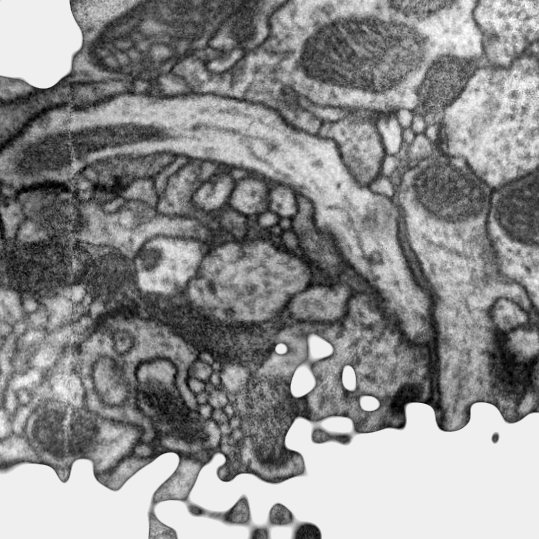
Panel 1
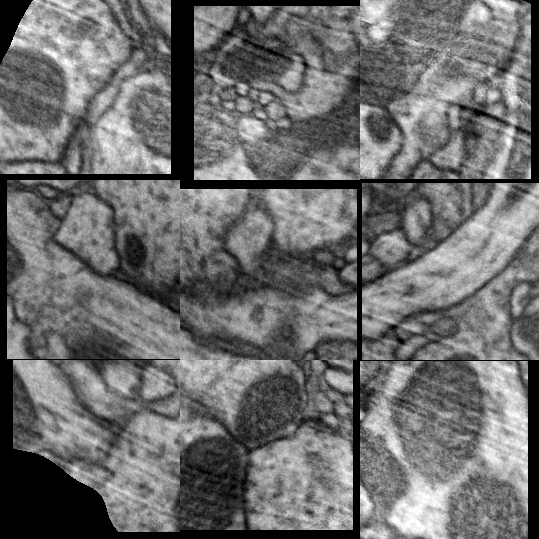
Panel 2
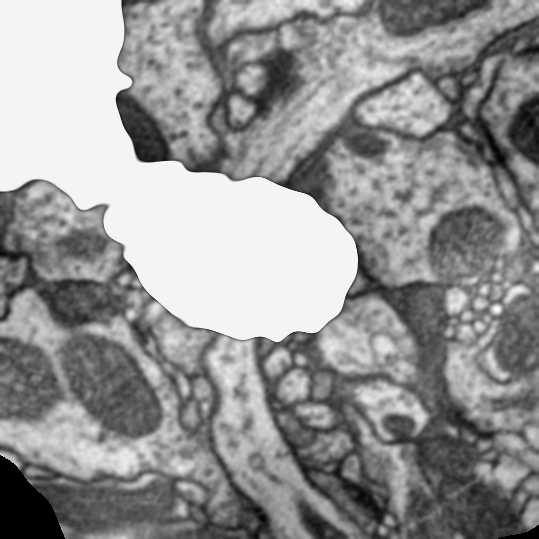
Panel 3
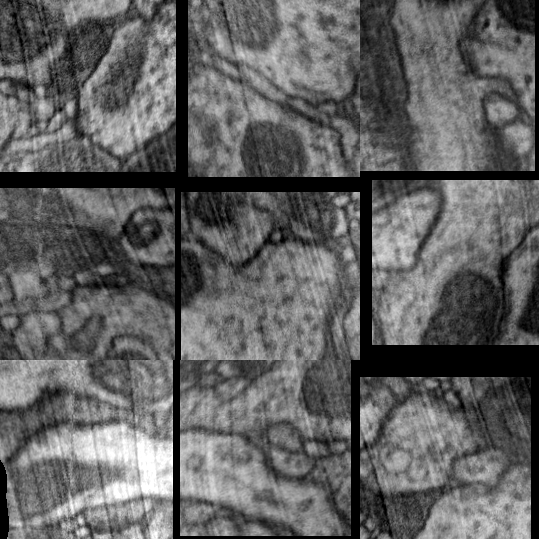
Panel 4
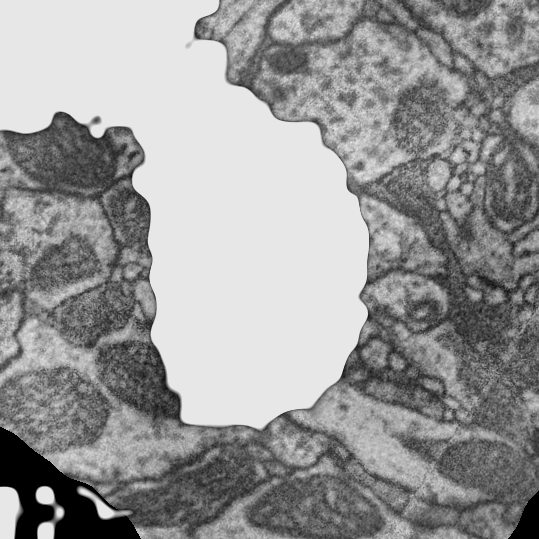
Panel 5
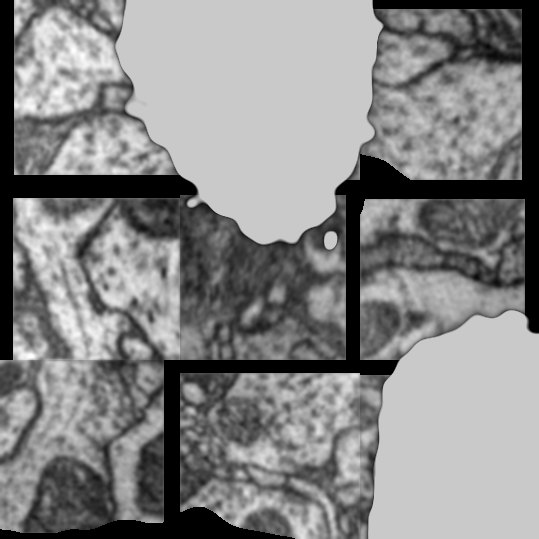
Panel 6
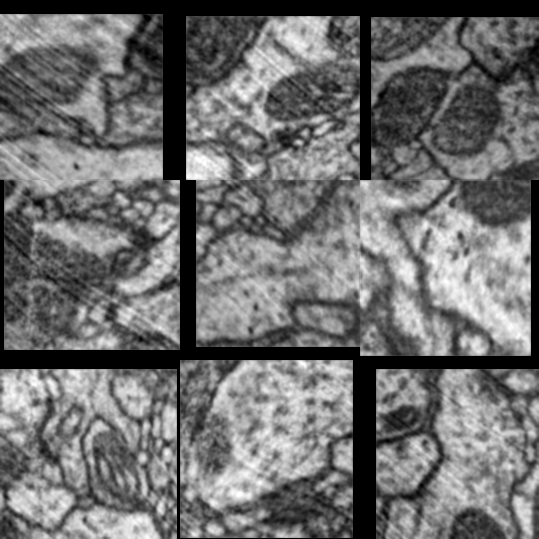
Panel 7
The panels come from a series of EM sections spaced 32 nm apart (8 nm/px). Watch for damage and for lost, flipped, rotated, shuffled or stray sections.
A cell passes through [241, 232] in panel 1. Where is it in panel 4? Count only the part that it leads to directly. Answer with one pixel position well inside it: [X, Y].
[393, 381]

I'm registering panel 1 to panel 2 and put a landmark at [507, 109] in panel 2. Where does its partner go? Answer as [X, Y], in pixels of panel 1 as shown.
[85, 166]

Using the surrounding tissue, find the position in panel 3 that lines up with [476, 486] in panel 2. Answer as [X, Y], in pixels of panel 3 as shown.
[45, 381]

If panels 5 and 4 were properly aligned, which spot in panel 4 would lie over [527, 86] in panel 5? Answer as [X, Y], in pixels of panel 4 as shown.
[338, 293]

